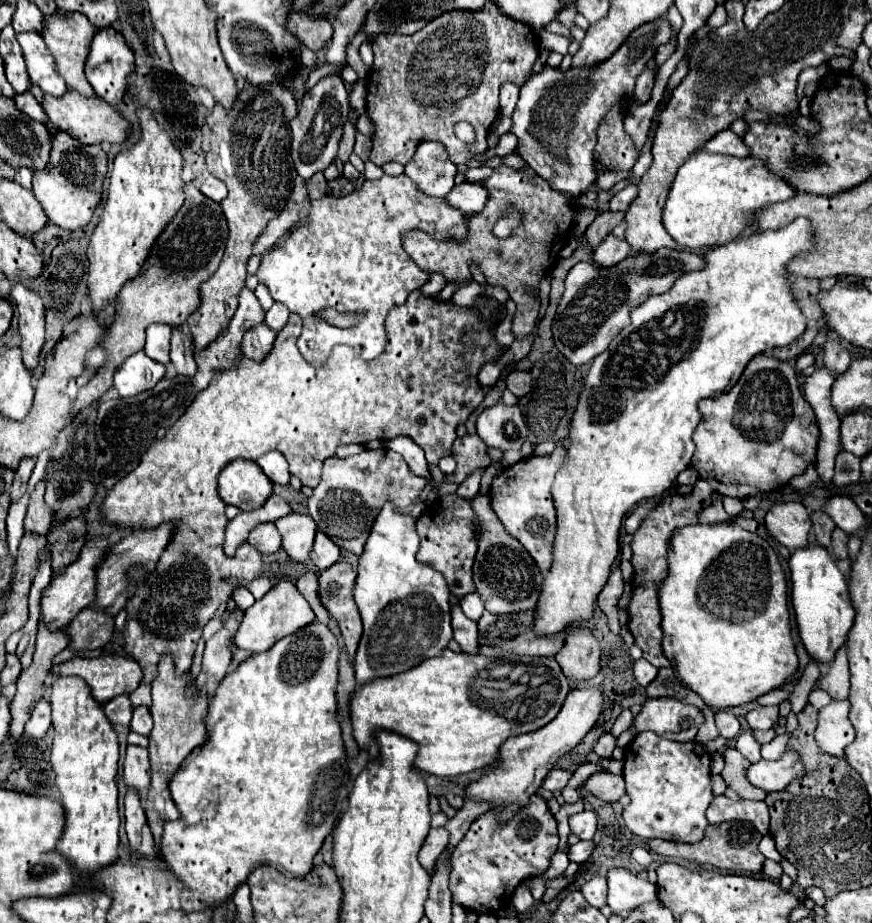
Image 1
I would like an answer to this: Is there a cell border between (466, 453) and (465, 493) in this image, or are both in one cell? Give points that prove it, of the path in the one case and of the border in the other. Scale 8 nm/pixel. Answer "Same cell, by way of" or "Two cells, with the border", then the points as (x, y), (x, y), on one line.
Two cells, with the border (458, 485), (460, 485), (460, 483), (463, 483), (468, 477), (471, 477), (478, 469), (485, 468)

